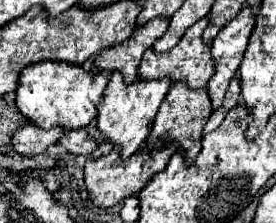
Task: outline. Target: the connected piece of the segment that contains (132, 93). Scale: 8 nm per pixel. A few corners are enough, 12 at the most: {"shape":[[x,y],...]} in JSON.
{"shape":[[110,75],[98,129],[128,159],[150,135],[168,77]]}

